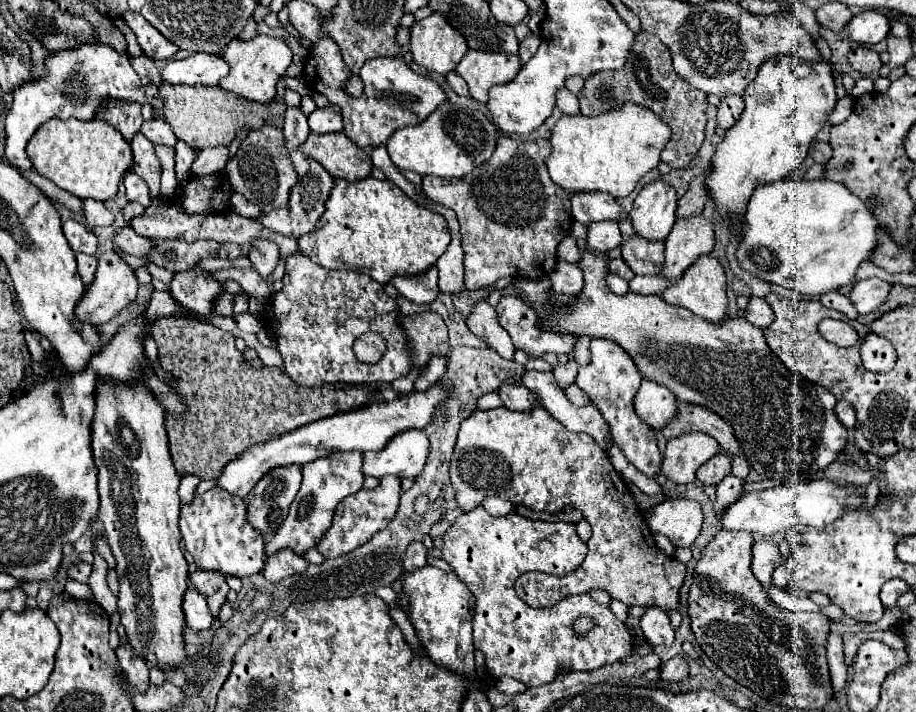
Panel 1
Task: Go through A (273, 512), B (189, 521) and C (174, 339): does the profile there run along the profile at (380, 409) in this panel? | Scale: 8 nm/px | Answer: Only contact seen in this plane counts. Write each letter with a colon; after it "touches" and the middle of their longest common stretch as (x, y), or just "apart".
A: touches (269, 471)
B: touches (230, 492)
C: touches (291, 431)

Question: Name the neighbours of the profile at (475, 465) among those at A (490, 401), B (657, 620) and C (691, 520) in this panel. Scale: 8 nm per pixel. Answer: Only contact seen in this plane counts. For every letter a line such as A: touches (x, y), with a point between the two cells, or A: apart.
A: touches (488, 409)
B: touches (658, 607)
C: touches (646, 524)

